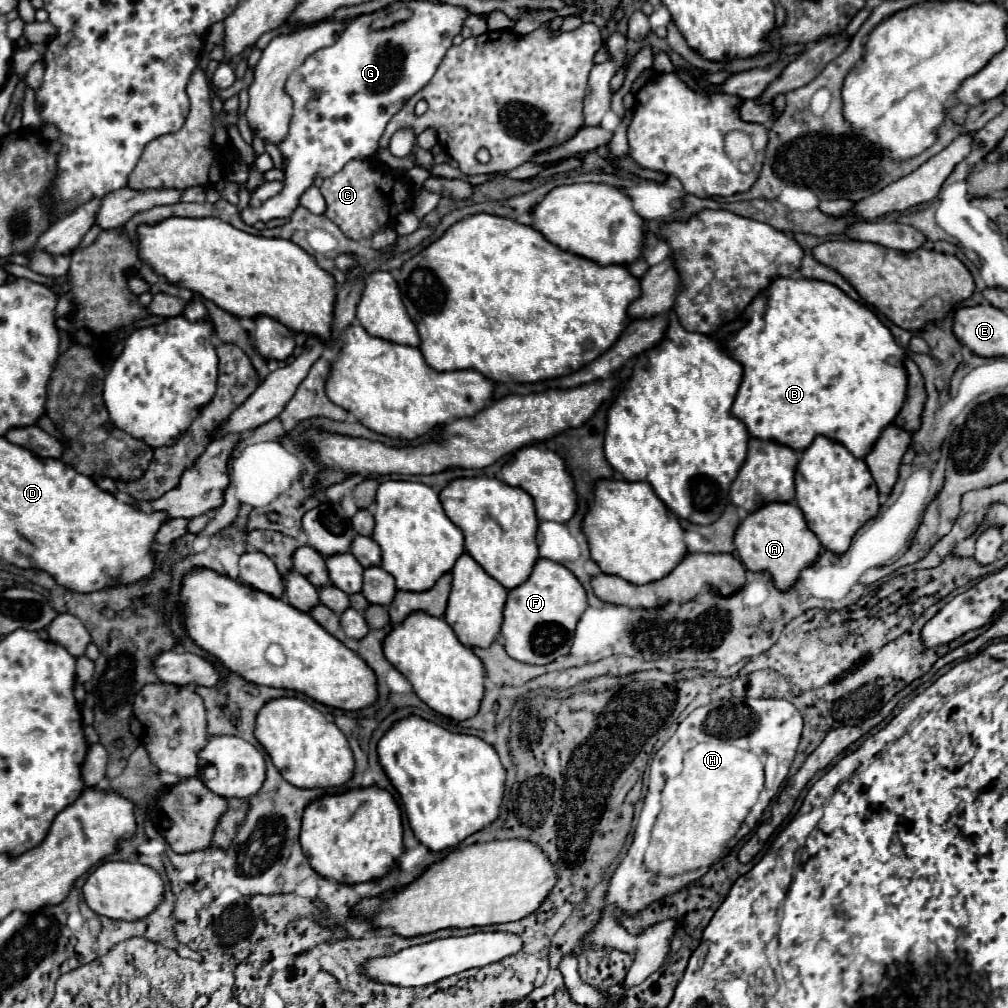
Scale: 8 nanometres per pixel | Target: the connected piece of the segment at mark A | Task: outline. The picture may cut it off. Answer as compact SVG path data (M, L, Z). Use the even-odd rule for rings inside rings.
M773 502L749 514L735 532L735 546L745 568L751 572L767 572L779 592L789 592L797 584L799 572L811 566L821 552L821 544L807 528L803 512L795 504L783 502Z

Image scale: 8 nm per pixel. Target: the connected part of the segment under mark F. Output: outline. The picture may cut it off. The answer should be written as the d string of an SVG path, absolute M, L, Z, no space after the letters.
M539 558L529 580L509 592L501 626L507 654L519 662L535 666L543 666L559 656L567 656L575 626L585 610L587 594L581 582L565 566L557 566L557 562L545 562L545 558Z

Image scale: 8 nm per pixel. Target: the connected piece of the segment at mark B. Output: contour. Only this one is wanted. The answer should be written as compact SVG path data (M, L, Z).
M777 278L773 282L773 286L769 286L769 292L761 294L761 298L757 298L757 302L753 302L753 306L749 306L749 310L745 310L743 320L747 320L747 324L729 336L725 346L727 346L727 352L731 354L731 358L735 358L745 370L743 382L739 386L739 392L737 392L731 412L747 426L749 434L759 440L771 440L771 442L775 440L783 446L789 446L795 452L807 450L817 436L825 436L825 438L831 438L831 440L843 444L855 458L865 458L869 454L869 450L873 448L873 442L877 442L877 438L881 436L881 430L885 430L885 426L889 426L895 420L895 416L901 412L905 398L907 398L907 370L905 370L907 352L903 346L899 346L895 342L889 328L883 322L879 322L879 318L869 308L851 300L837 286L833 286L829 282L821 282L821 280L807 280L807 278L801 278L801 280Z

